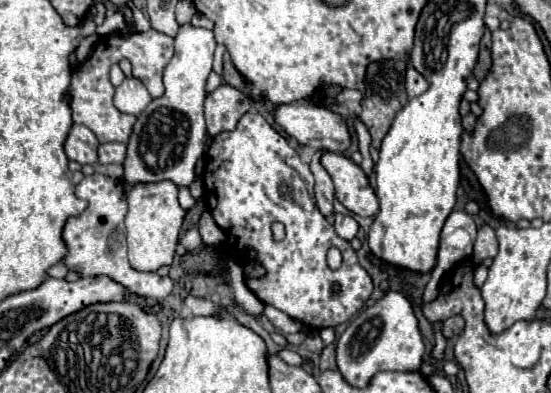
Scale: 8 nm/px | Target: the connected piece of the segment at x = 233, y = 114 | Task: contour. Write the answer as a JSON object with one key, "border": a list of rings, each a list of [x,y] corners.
{"border":[[[218,86],[214,92],[206,96],[204,102],[204,116],[206,116],[206,128],[210,136],[216,136],[224,130],[234,130],[236,122],[252,108],[250,98],[232,88],[232,86]]]}

